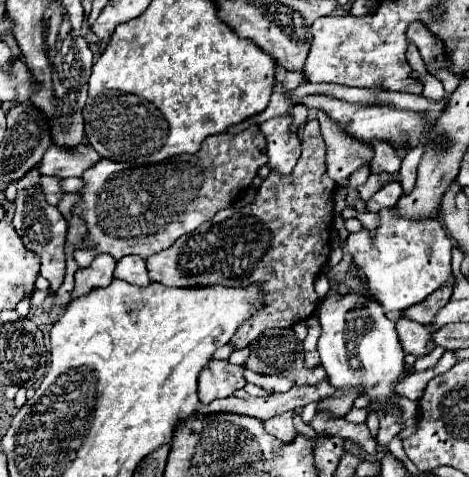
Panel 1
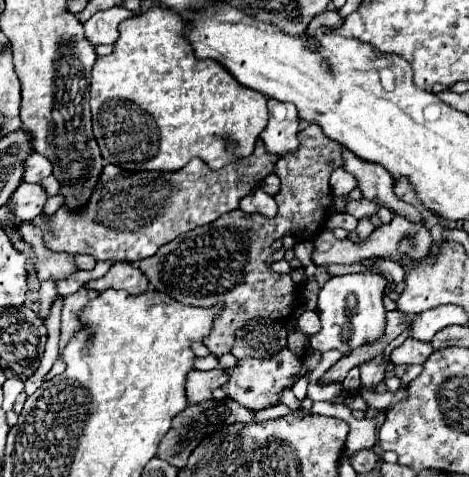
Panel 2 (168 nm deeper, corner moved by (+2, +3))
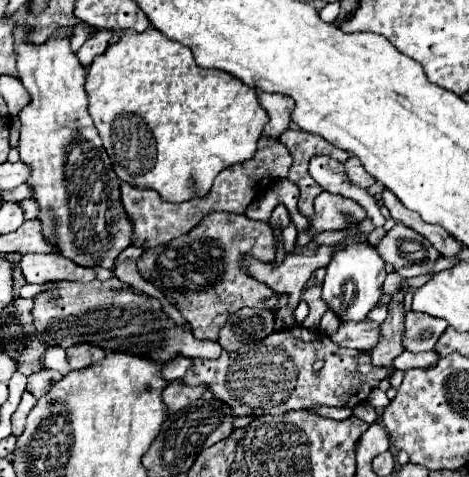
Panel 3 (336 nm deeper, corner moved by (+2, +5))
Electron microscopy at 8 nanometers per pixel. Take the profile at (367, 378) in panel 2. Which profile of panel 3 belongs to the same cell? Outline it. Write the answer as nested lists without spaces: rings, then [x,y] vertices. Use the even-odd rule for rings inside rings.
[[[403,292],[393,294],[389,302],[389,316],[381,324],[381,340],[371,350],[373,364],[389,368],[393,360],[405,350],[403,348],[403,334],[405,334],[405,312],[403,312]]]

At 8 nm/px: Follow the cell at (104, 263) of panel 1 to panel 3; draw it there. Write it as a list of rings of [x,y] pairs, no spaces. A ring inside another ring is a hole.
[[[75,344],[73,348],[67,348],[67,362],[71,368],[93,366],[103,356],[105,356],[105,350],[93,346],[93,344]]]

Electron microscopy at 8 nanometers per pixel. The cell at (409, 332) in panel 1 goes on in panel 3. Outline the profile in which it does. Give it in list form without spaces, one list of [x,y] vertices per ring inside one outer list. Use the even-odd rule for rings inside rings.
[[[405,350],[401,356],[397,356],[393,360],[393,366],[397,370],[409,370],[409,368],[429,368],[429,366],[435,366],[439,360],[437,352],[435,350],[429,350],[429,352],[409,352]]]

